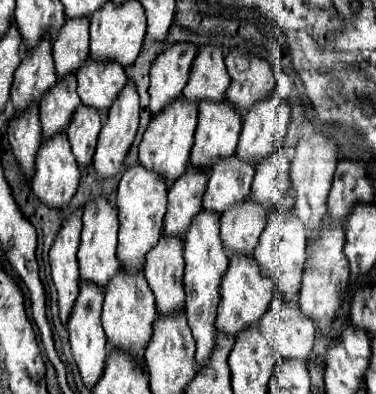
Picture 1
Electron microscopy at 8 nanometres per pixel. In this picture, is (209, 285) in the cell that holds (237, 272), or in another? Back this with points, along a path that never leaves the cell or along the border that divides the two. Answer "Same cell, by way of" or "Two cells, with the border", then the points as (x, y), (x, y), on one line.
Two cells, with the border (216, 327), (215, 320), (217, 317), (218, 301), (220, 300), (220, 287), (226, 269), (229, 267), (229, 256)

